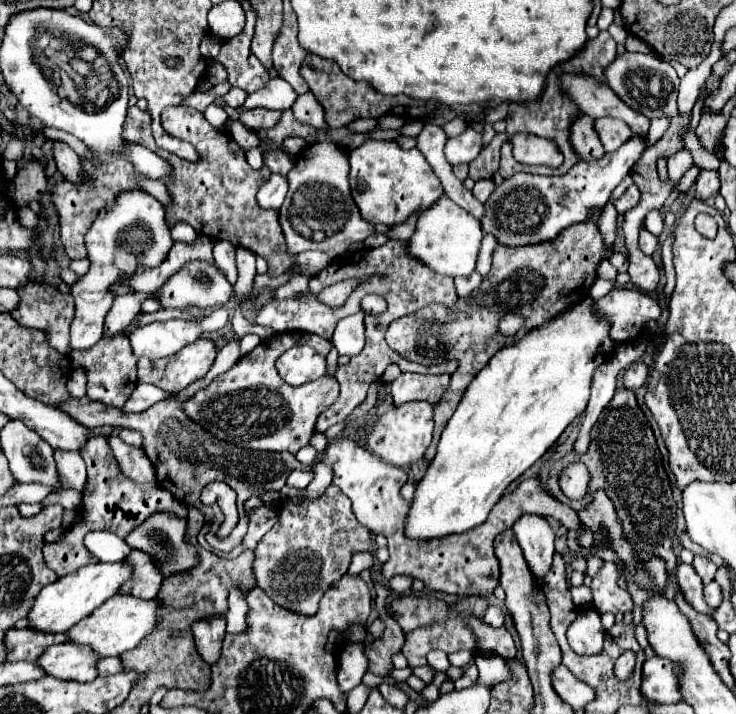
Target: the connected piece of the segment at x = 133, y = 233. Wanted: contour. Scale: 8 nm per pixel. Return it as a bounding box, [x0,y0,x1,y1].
[70,189,172,351]

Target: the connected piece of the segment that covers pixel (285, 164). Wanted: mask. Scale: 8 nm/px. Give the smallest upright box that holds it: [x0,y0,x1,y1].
[264,151,294,175]

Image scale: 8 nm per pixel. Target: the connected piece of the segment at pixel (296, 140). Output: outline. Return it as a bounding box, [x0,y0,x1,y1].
[284,137,306,155]

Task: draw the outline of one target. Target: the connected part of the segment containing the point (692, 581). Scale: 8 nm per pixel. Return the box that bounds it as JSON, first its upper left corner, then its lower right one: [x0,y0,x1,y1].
[678,563,714,615]

